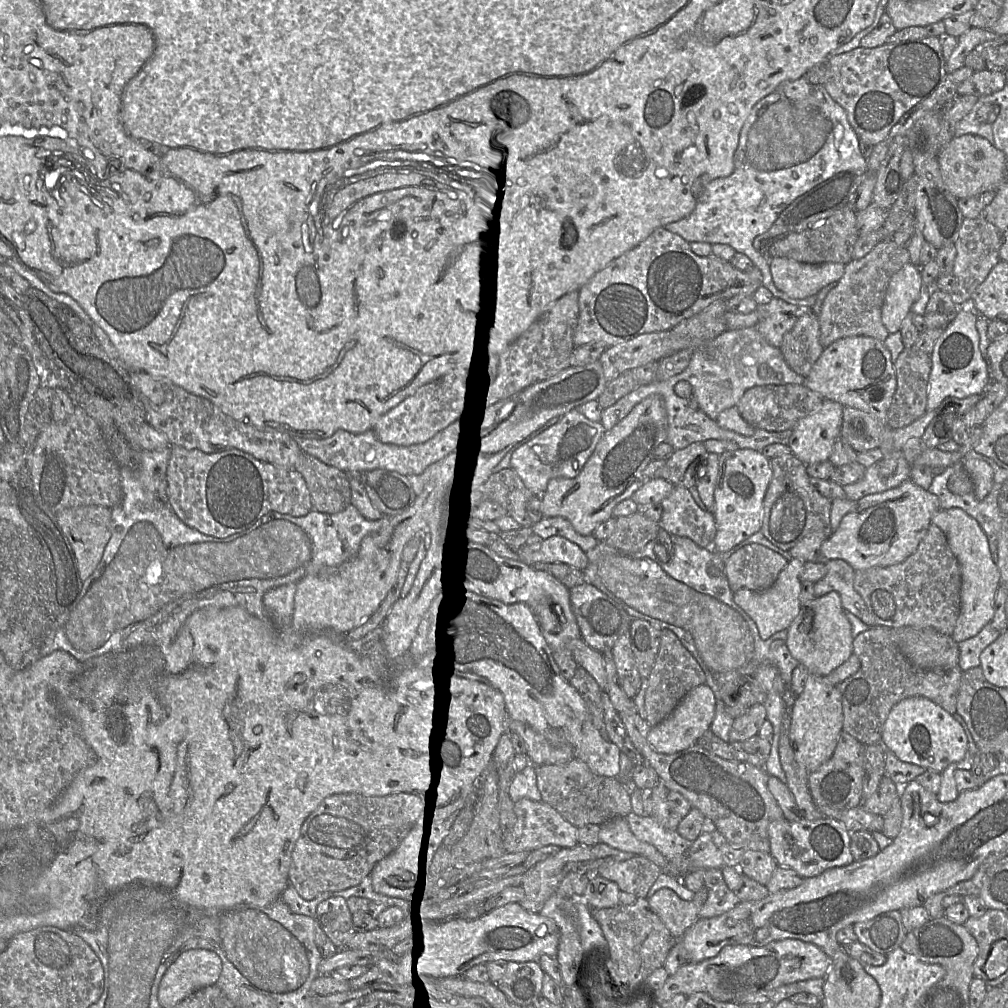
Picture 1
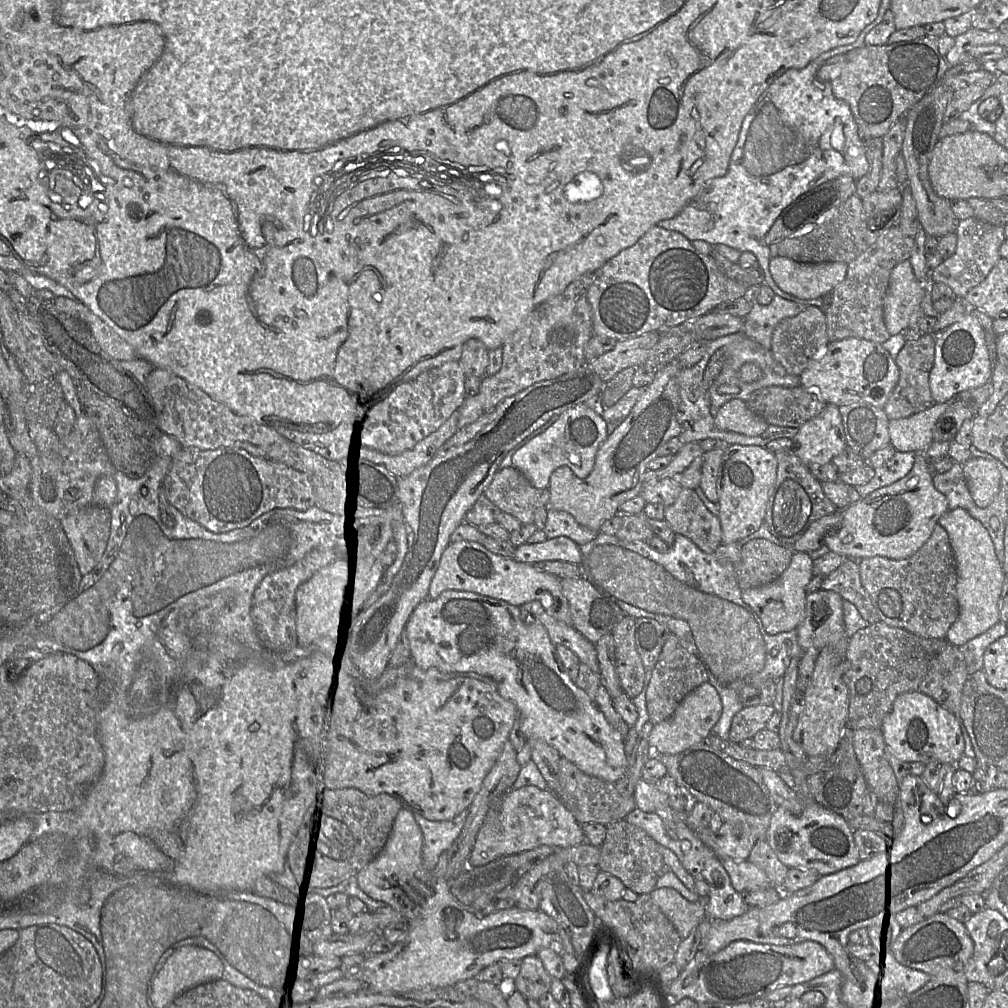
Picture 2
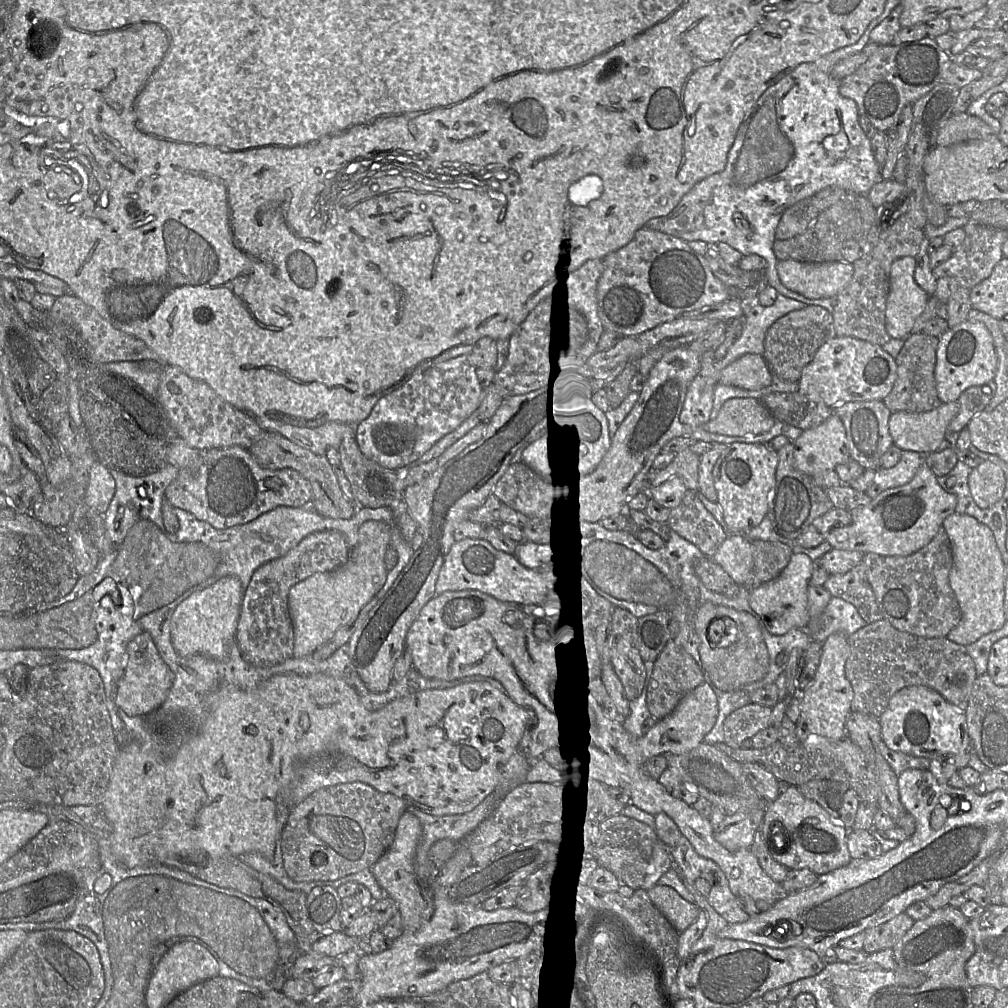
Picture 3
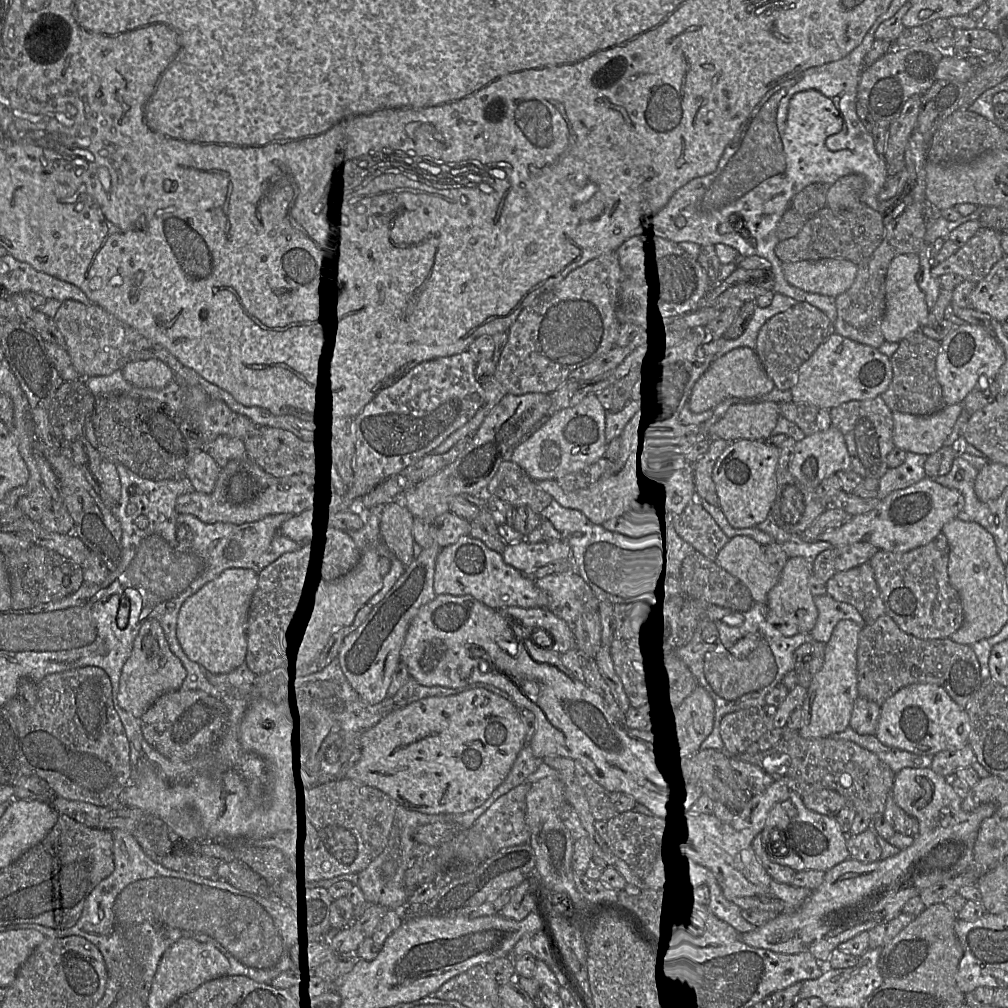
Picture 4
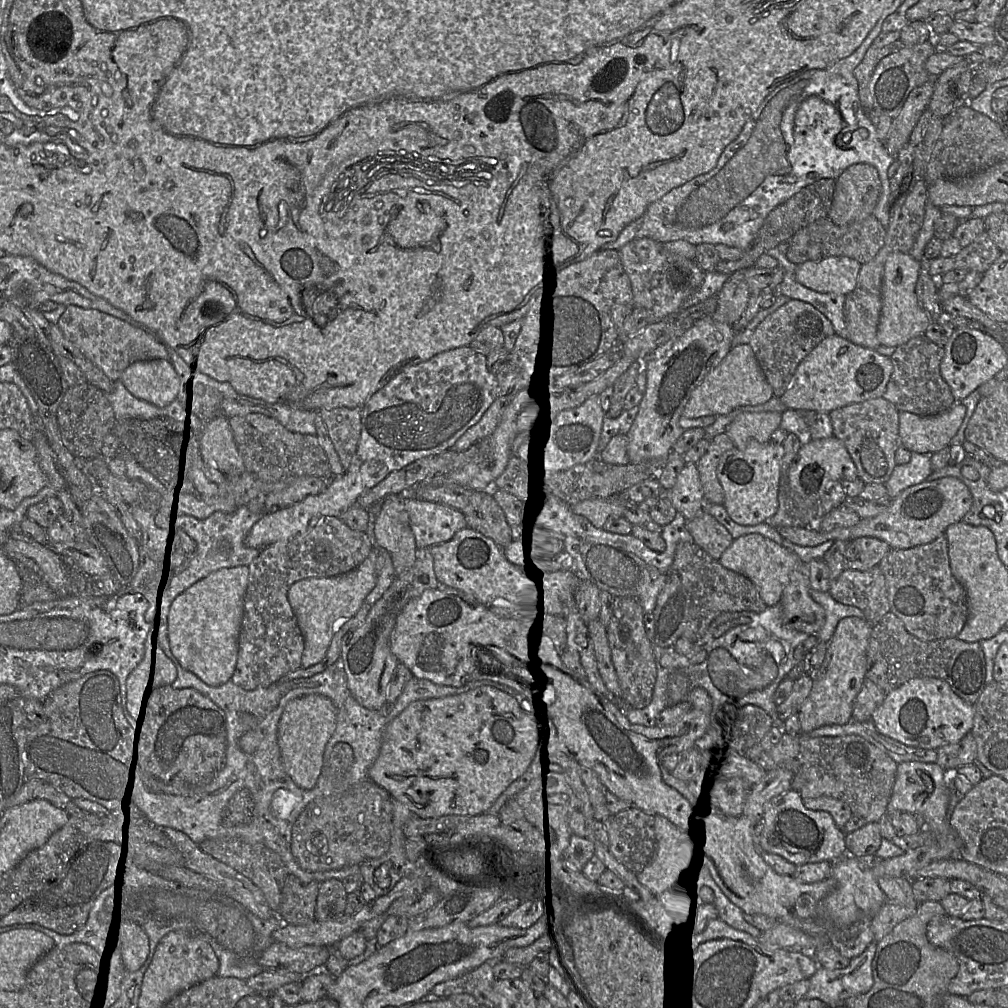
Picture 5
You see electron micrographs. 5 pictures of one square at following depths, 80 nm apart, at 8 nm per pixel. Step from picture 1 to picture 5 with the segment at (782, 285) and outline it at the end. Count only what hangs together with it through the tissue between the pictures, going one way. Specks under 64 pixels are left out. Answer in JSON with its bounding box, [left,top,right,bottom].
[796,256,862,295]

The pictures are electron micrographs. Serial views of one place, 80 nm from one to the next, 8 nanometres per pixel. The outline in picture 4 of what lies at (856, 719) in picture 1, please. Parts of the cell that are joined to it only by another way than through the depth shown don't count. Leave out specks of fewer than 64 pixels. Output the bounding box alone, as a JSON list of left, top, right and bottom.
[856,614,982,709]

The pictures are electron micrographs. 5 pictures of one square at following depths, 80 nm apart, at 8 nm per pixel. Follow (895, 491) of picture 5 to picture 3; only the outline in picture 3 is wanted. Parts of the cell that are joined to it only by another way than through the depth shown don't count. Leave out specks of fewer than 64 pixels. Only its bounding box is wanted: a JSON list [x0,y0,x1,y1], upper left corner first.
[865,451,926,499]

